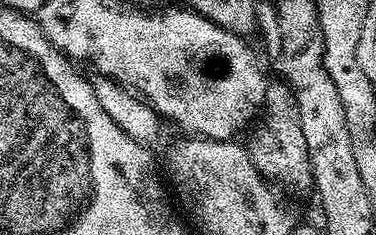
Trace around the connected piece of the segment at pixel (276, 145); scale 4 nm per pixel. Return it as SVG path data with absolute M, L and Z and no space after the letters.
M283 80L269 81L263 107L247 134L248 155L254 168L258 168L262 177L281 187L289 186L296 194L304 194L307 190L309 193L313 189L312 157L306 148L306 136L302 136L302 124L298 120L296 96L287 82Z

